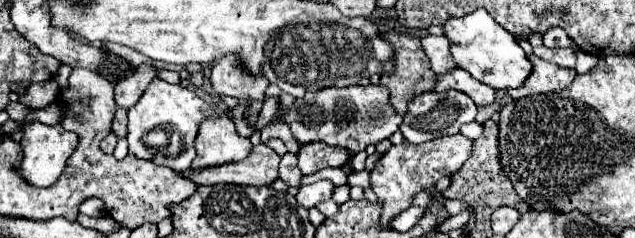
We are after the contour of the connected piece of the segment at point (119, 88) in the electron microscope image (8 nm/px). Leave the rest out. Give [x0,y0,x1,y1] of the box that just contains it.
[115,64,157,110]

